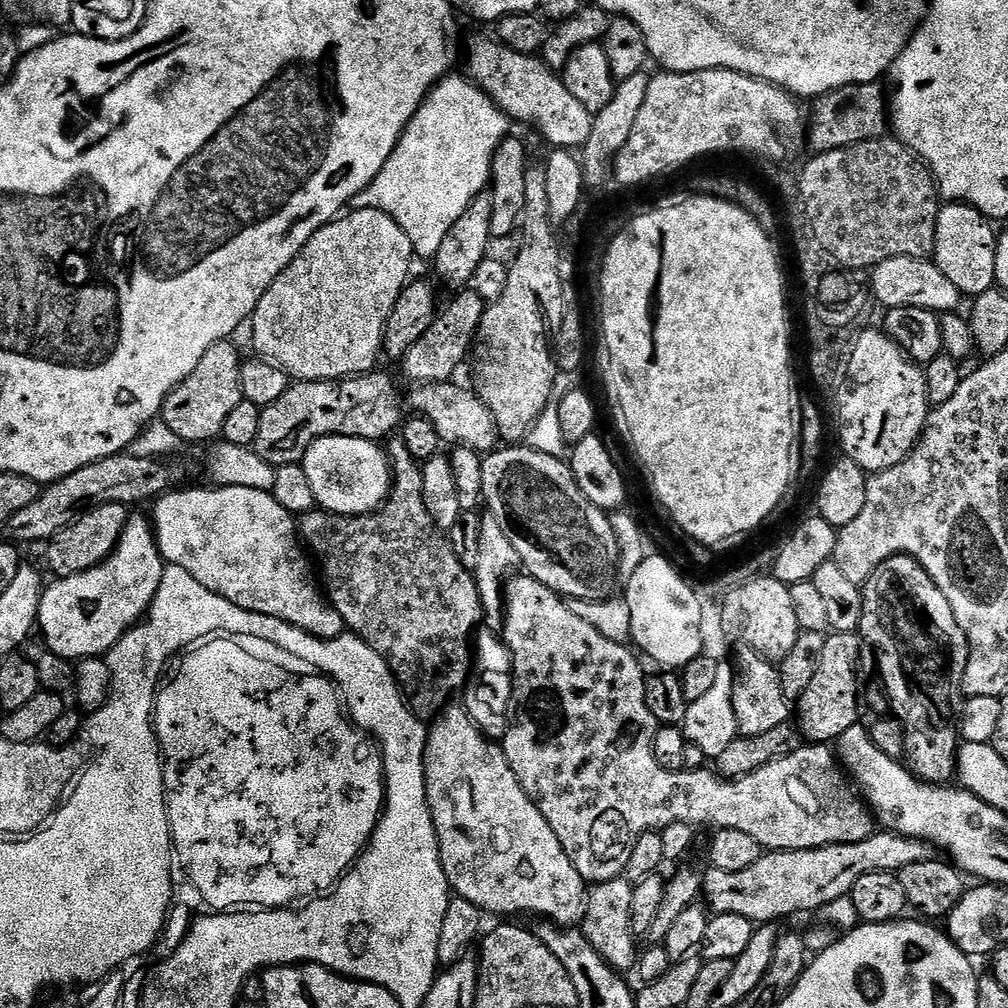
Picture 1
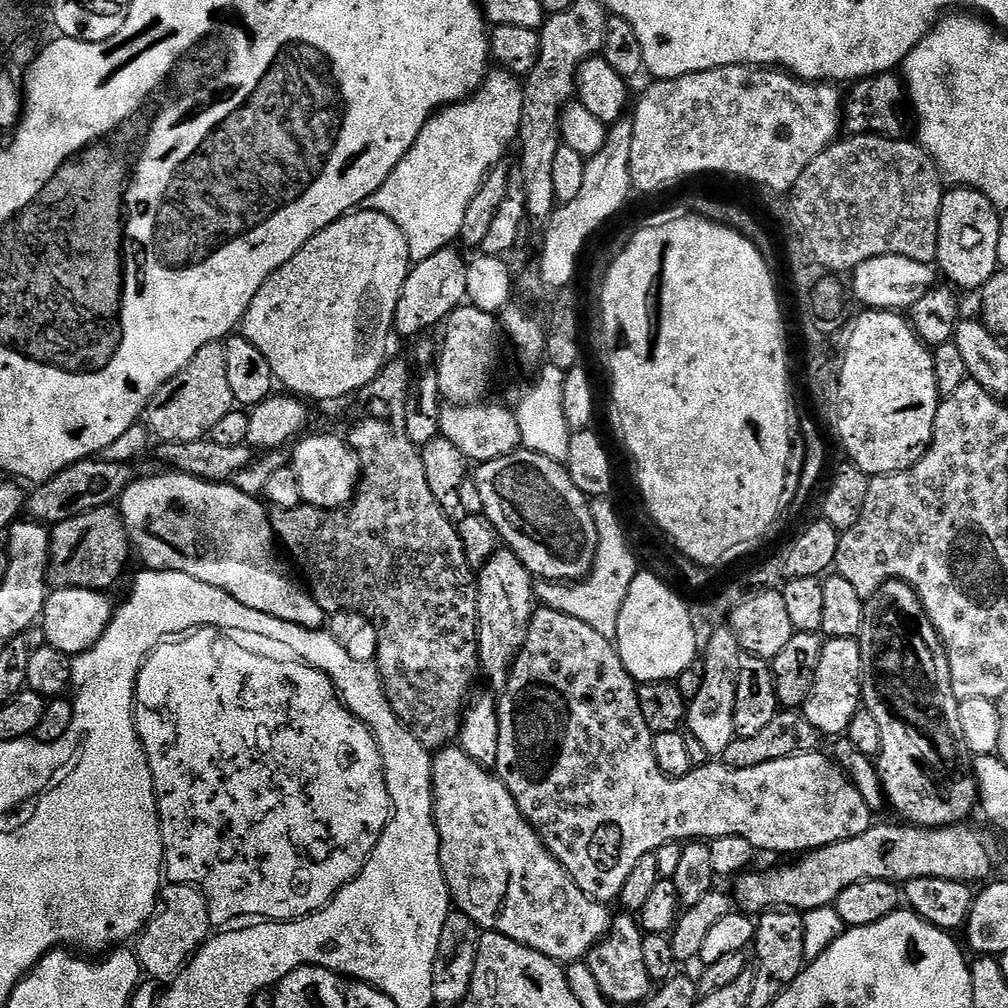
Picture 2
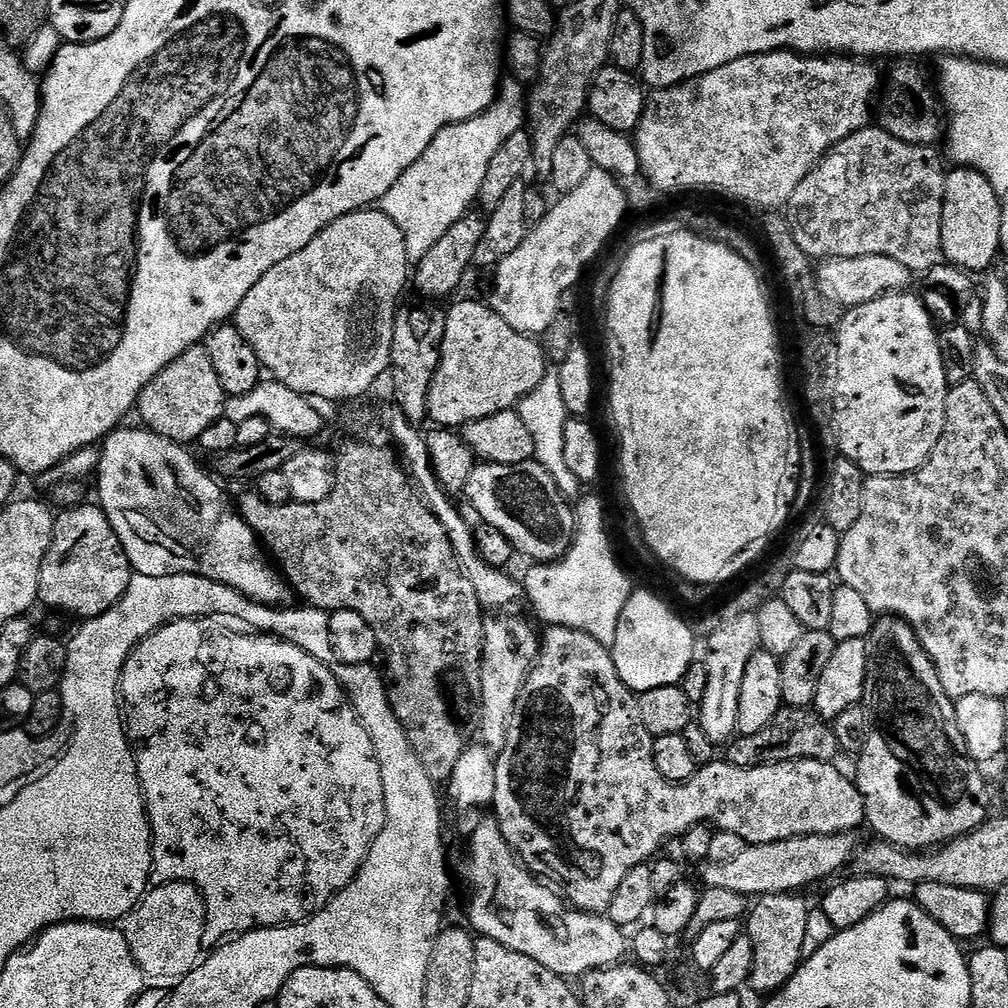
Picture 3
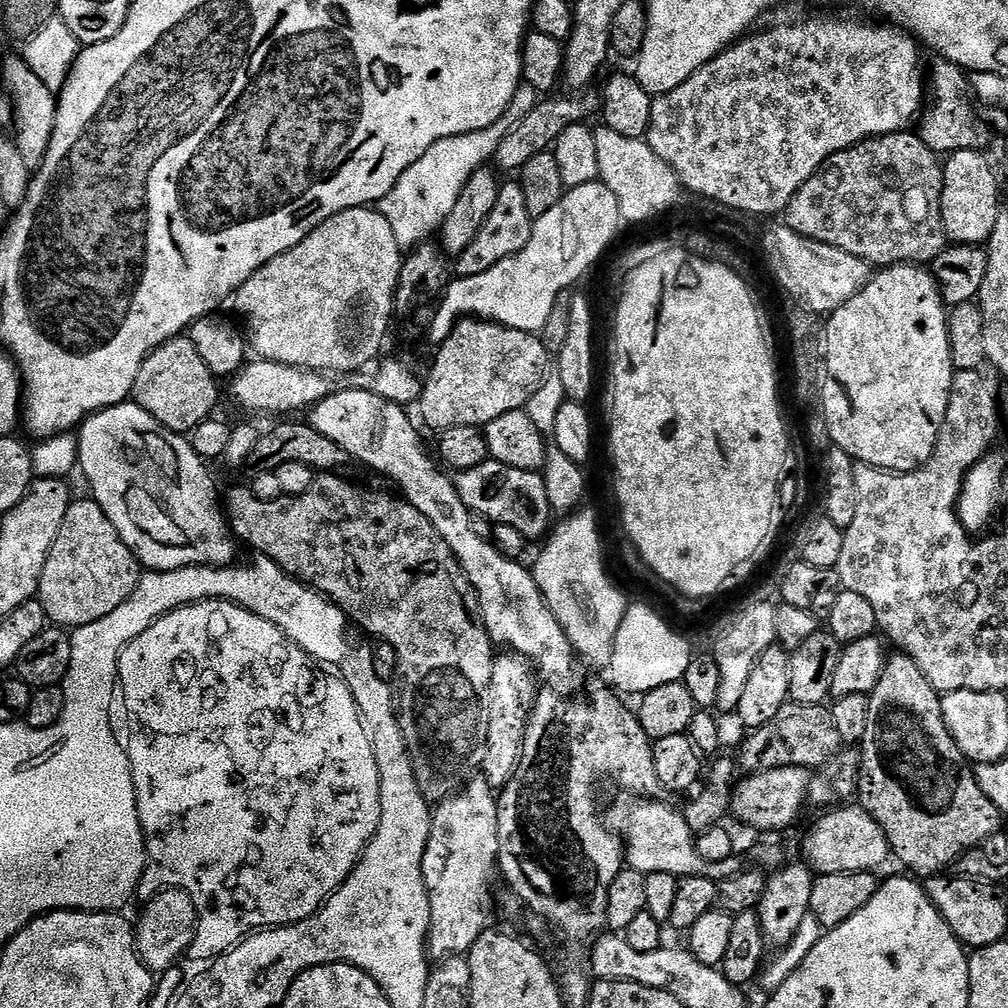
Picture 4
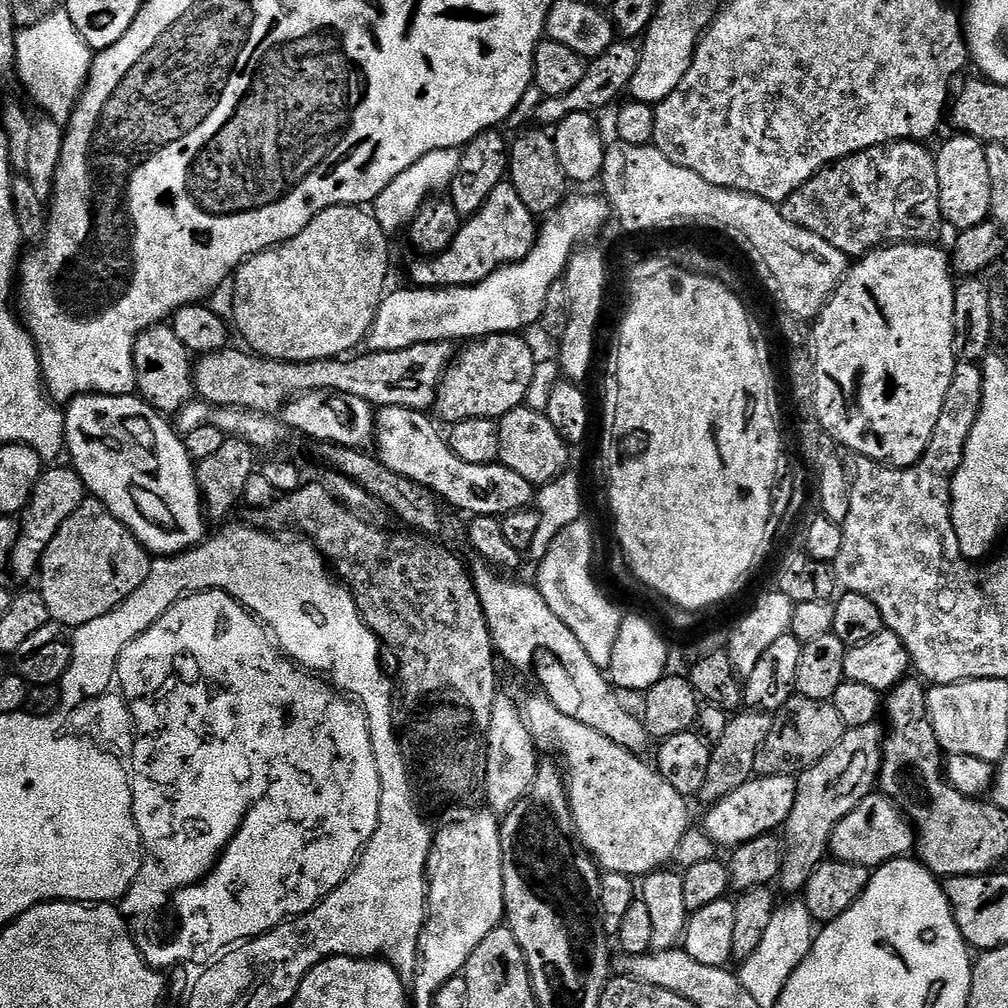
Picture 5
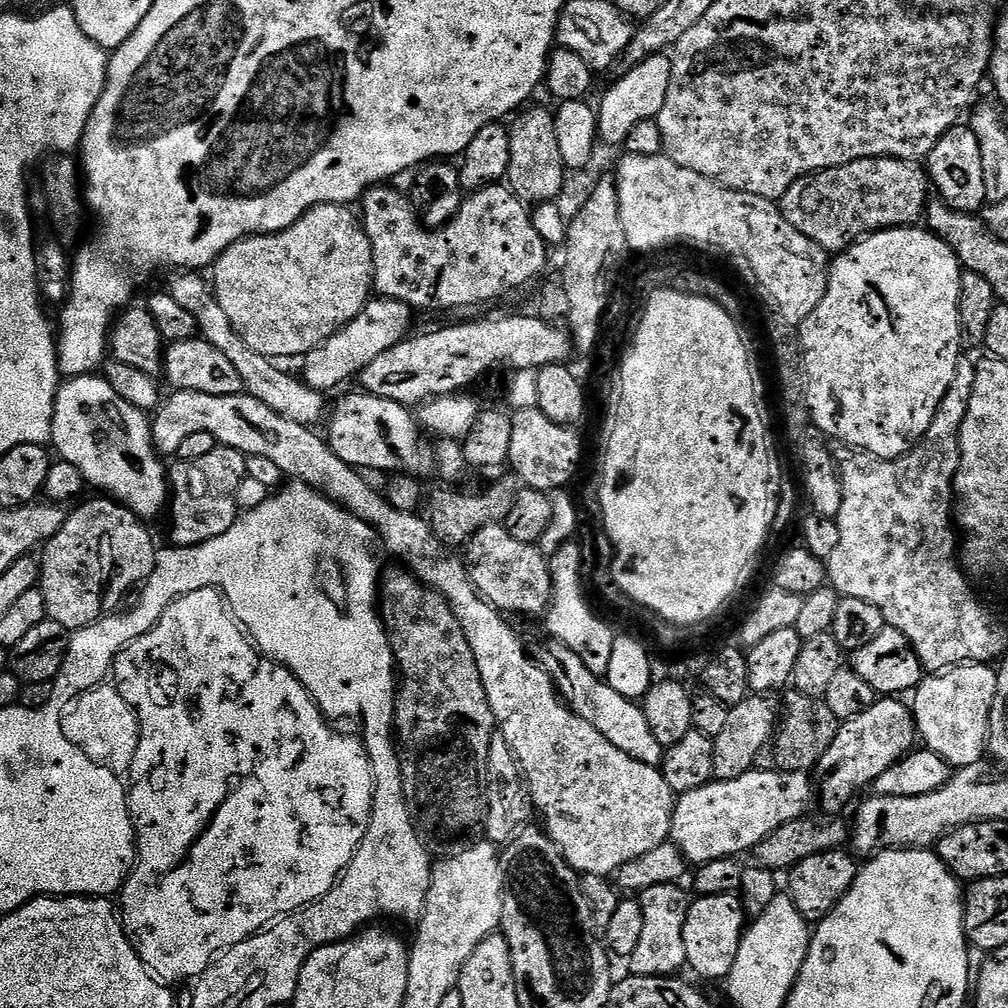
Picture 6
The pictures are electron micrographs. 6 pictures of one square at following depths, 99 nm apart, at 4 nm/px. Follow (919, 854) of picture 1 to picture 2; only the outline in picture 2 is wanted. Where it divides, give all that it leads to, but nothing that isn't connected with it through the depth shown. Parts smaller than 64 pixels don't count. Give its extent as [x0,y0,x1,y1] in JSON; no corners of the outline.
[730,822,996,914]

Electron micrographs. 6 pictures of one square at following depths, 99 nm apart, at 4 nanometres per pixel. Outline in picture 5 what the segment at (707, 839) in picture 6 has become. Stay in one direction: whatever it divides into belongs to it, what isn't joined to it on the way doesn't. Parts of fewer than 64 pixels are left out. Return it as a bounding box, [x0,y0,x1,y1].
[702,776,796,850]

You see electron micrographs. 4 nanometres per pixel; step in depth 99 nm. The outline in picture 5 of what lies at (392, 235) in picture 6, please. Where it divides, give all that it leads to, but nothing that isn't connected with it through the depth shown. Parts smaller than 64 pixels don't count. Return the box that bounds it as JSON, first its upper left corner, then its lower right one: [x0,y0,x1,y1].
[411,182,538,288]

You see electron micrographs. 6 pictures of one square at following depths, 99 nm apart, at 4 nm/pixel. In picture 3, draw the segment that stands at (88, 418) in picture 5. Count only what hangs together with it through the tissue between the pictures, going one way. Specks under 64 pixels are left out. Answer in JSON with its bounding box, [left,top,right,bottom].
[98,426,294,605]

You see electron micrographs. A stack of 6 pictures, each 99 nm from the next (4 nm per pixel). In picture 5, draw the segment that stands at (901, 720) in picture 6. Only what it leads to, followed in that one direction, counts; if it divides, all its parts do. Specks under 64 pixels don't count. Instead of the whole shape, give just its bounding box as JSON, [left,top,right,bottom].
[778,723,885,893]

